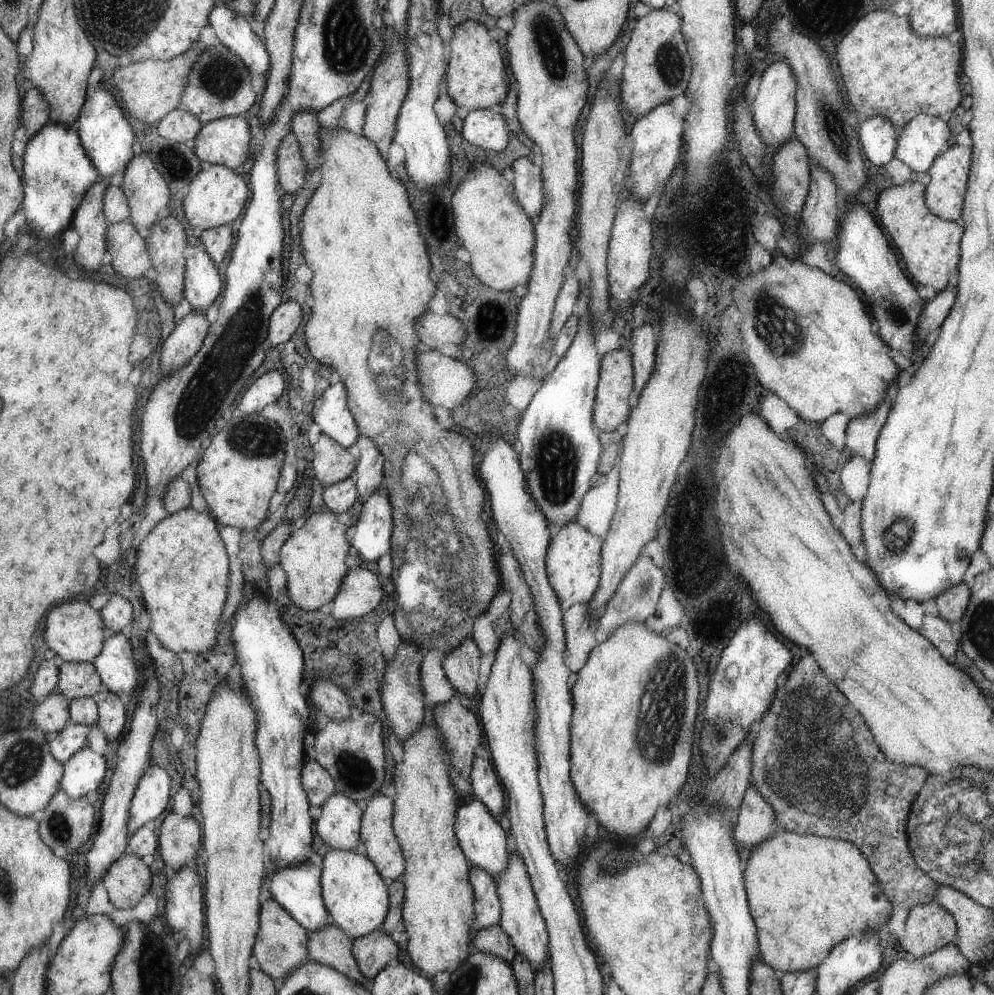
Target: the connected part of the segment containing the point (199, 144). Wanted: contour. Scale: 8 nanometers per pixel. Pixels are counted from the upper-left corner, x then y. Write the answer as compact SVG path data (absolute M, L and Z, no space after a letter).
M226 117L203 124L202 130L196 135L193 152L205 165L222 165L226 168L237 168L248 158L248 142L250 142L250 126L246 118Z

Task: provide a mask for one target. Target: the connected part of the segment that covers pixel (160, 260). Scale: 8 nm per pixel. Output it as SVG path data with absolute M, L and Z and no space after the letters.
M165 213L158 222L154 222L149 228L146 238L147 252L150 254L152 264L156 270L157 290L162 298L176 306L182 302L186 293L184 292L184 248L186 248L186 234L184 228L176 216Z

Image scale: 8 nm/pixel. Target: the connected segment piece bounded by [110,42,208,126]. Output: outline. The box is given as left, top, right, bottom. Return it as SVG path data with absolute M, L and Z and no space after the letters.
M200 42L172 60L146 59L135 63L128 61L128 64L116 68L110 82L118 90L128 114L136 116L144 124L156 126L170 111L181 108L184 91L187 90L187 82L196 66L196 60L200 60L200 54L206 52L207 48L204 42Z

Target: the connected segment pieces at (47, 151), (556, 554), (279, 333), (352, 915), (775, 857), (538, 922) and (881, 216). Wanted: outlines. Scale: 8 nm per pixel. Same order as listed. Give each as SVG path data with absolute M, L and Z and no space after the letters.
M49 122L38 134L30 137L24 151L24 216L26 228L38 239L50 240L74 225L75 212L83 203L88 188L100 179L99 171L83 147L79 132L68 124Z
M575 520L567 522L551 538L550 550L547 551L547 575L564 610L595 598L596 590L599 590L600 546L600 538Z
M294 299L283 302L276 307L271 315L268 329L268 342L270 346L279 346L290 340L300 324L304 324L307 318L304 308Z
M331 848L323 855L323 895L332 924L360 938L378 931L387 919L388 892L376 866L366 856Z
M751 786L744 795L732 830L736 844L748 855L748 900L759 926L760 957L770 968L784 973L814 971L844 940L864 936L866 932L878 932L878 928L882 928L880 924L889 920L893 906L857 845L840 839L788 832L780 828L774 811L763 793Z
M515 847L512 848L507 871L498 878L498 890L499 898L503 902L502 918L499 920L502 930L508 934L516 953L526 958L535 970L544 968L550 959L550 933L535 896L527 864Z
M919 181L891 185L878 196L875 210L880 224L884 225L884 230L892 237L892 244L896 244L896 250L903 257L904 268L907 268L912 280L922 286L932 286L936 292L942 292L944 288L957 285L957 266L964 227L960 222L934 216L924 200L925 188L924 183Z

